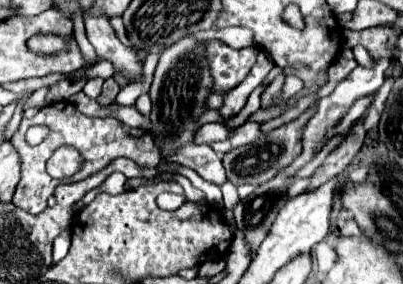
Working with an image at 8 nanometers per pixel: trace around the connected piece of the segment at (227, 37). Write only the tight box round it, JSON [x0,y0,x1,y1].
[198,28,252,48]

